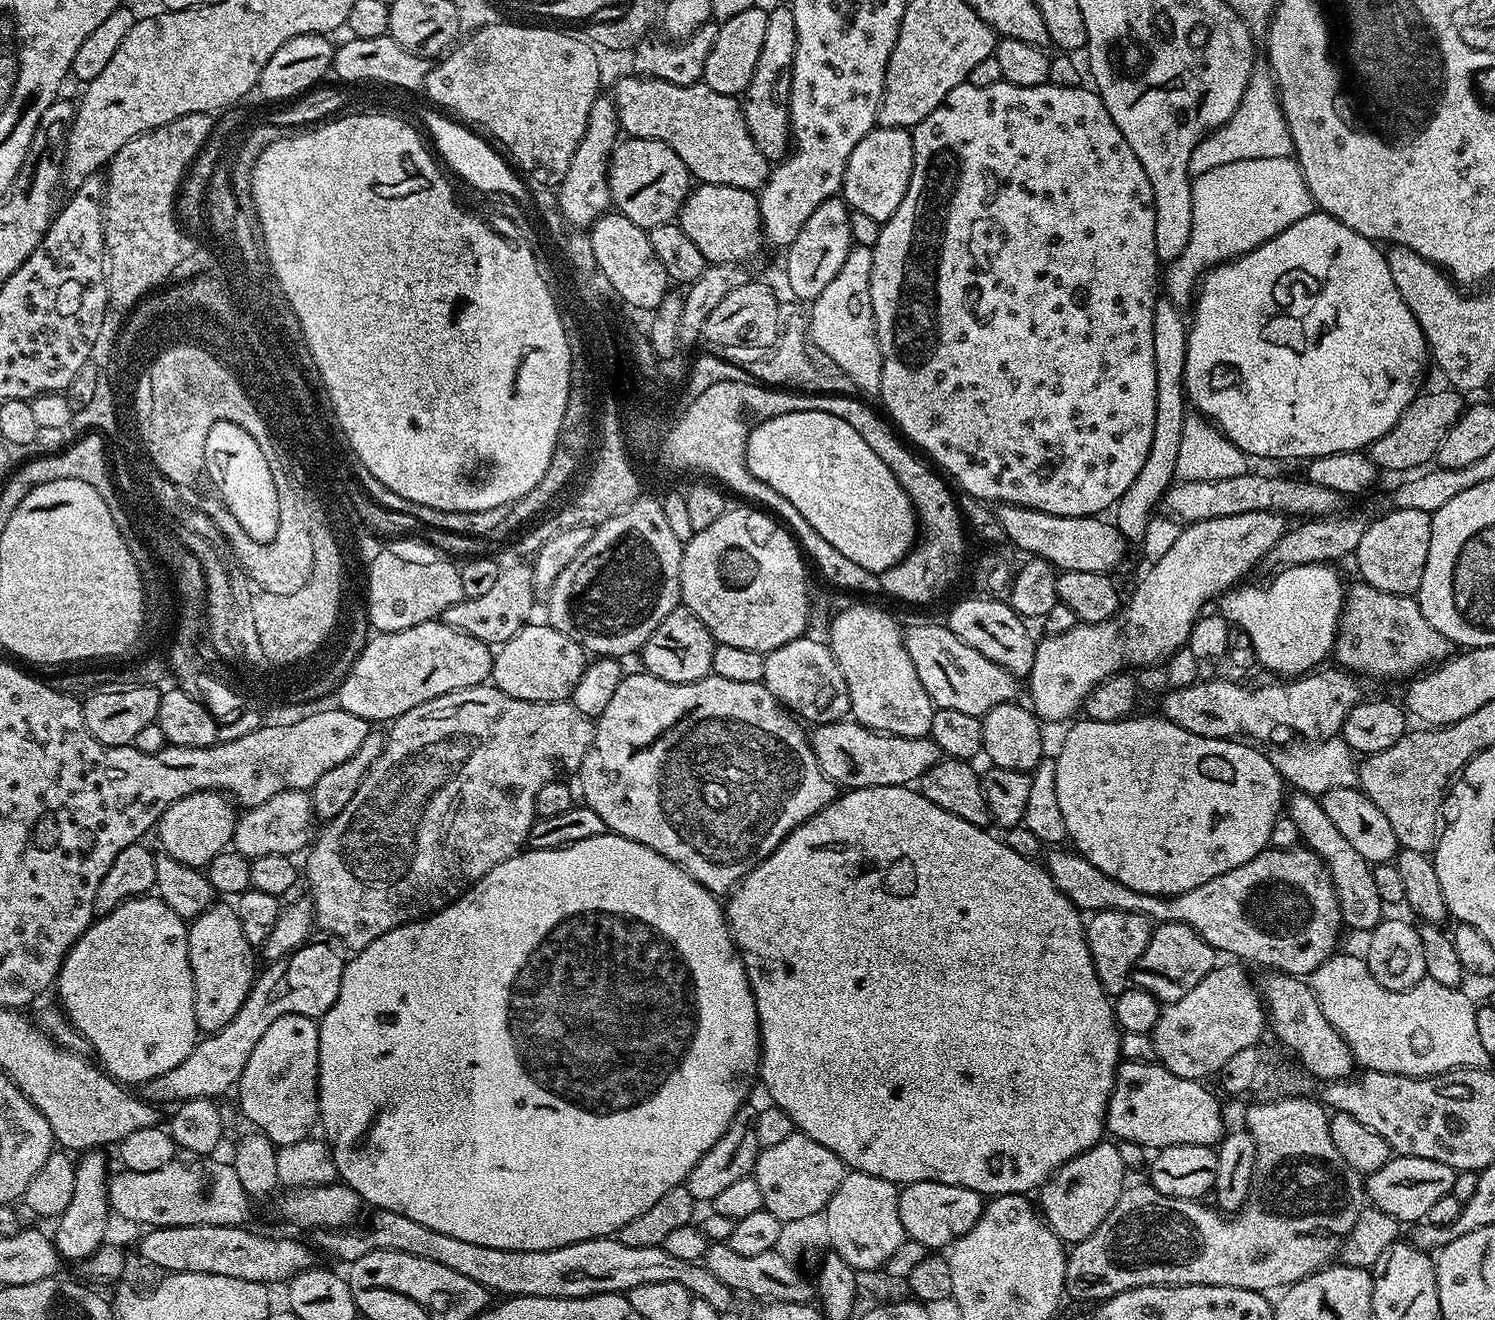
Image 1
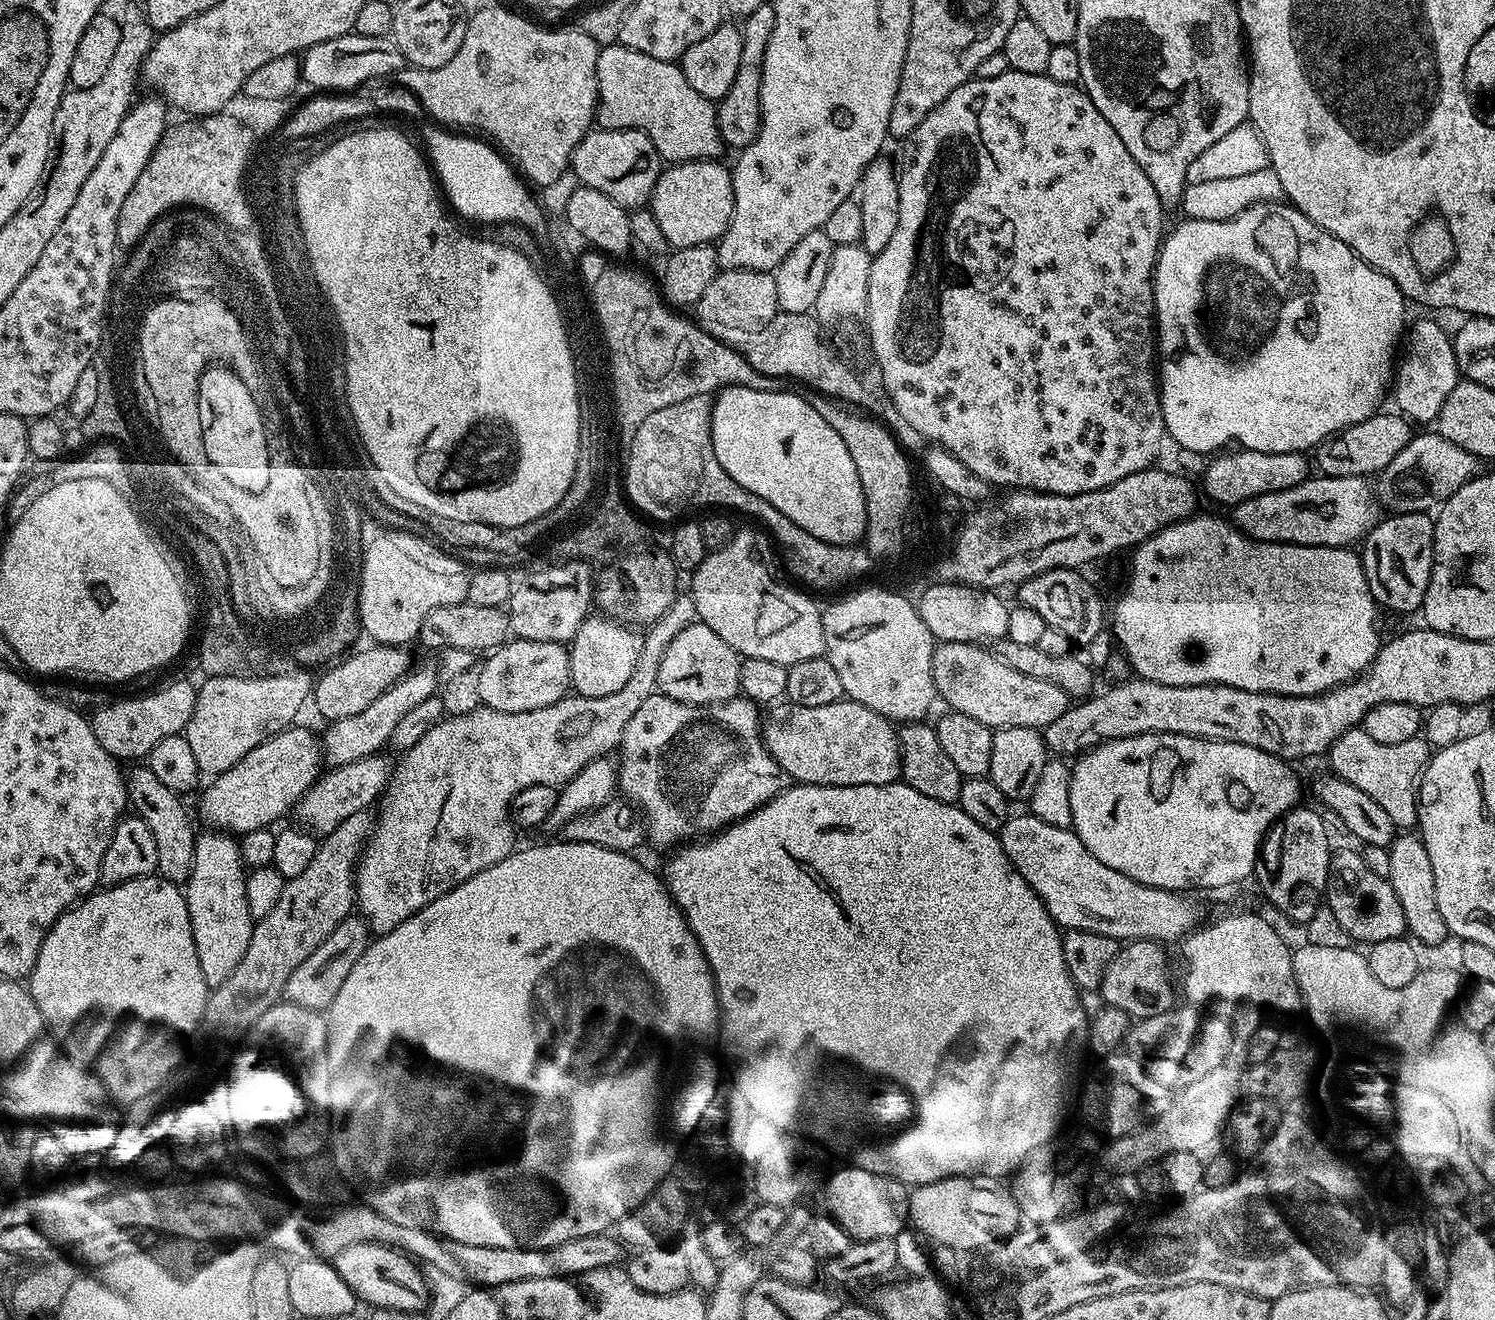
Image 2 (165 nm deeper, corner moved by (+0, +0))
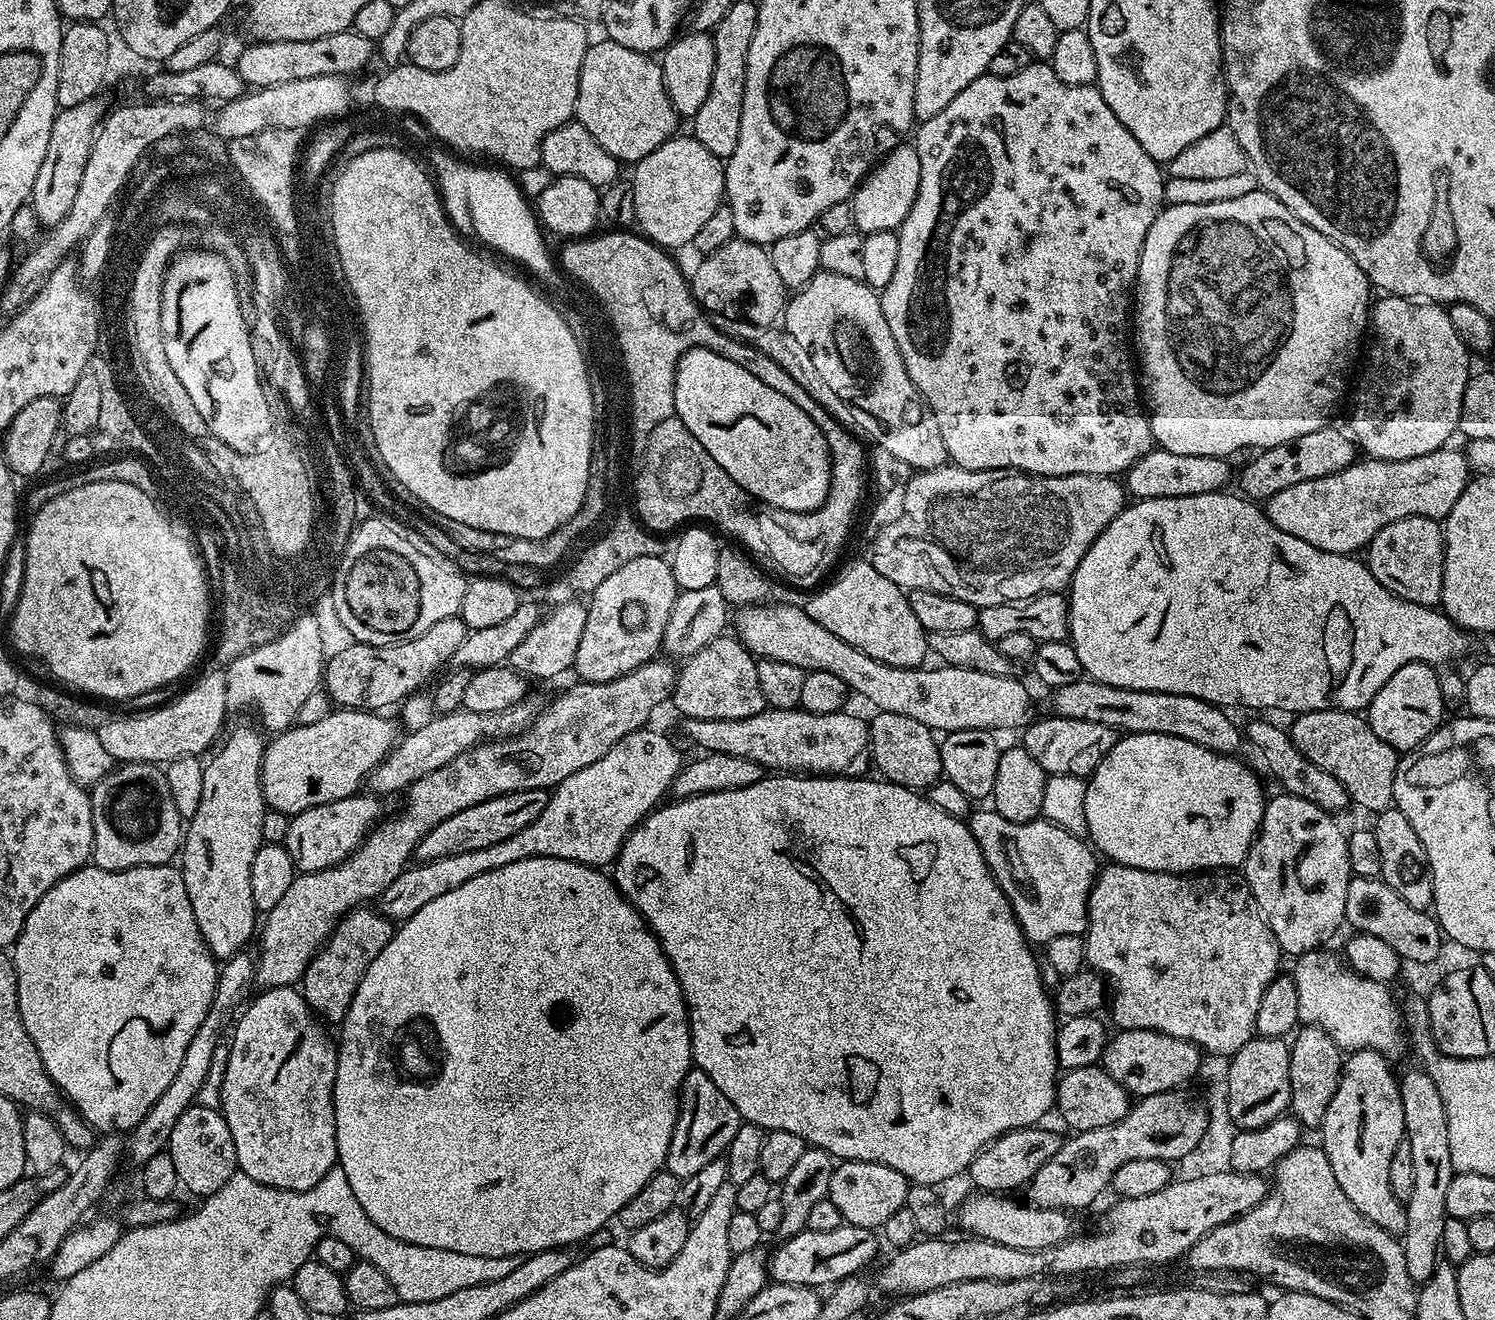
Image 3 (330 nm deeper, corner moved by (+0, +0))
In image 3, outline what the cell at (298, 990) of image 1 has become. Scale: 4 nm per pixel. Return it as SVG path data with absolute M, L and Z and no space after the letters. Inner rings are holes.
M645 726L639 728L637 732L626 734L626 738L622 738L613 748L606 750L606 754L602 754L602 758L598 758L598 762L590 762L590 766L582 766L582 770L578 770L575 774L570 774L570 778L566 778L560 784L557 784L555 788L551 789L546 802L546 810L542 810L542 814L538 814L538 818L534 822L530 822L530 826L526 826L526 830L518 830L518 834L506 838L503 842L494 842L494 846L482 846L482 850L466 850L466 854L450 854L446 858L416 862L405 868L402 874L398 874L398 878L394 878L394 882L390 882L390 886L386 886L386 890L382 890L382 894L378 898L380 915L387 916L393 922L409 920L414 914L418 914L418 910L422 910L422 906L427 906L430 902L434 902L434 898L442 898L442 894L450 894L450 890L458 890L458 886L462 886L462 882L470 882L470 878L478 878L478 874L486 874L490 870L498 870L502 866L510 866L510 862L522 862L531 856L549 856L559 860L589 864L590 867L598 869L603 869L605 867L604 864L611 865L620 853L620 847L624 845L624 839L628 837L632 829L669 795L674 778L680 773L682 767L679 750L662 733L651 732L650 729L651 727Z

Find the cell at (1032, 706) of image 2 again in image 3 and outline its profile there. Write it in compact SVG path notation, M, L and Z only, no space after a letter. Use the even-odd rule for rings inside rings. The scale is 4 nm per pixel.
M1081 678L1068 686L1051 689L1051 711L1057 716L1078 718L1086 722L1102 722L1117 734L1170 734L1186 738L1186 742L1198 742L1210 750L1224 755L1233 755L1243 743L1241 729L1227 717L1225 709L1182 694L1166 694L1150 690L1126 690L1122 686L1106 686L1097 680Z

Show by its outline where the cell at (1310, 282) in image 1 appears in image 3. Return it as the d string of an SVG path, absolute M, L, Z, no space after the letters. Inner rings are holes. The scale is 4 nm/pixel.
M1257 190L1242 194L1242 198L1206 202L1198 206L1168 204L1154 218L1154 226L1150 226L1146 234L1134 289L1134 356L1138 361L1138 380L1146 393L1153 441L1174 454L1206 454L1228 458L1231 452L1240 452L1243 448L1273 448L1325 427L1331 421L1328 419L1332 416L1332 407L1344 392L1348 367L1360 348L1360 339L1363 336L1365 339L1370 324L1368 292L1370 285L1366 274L1358 262L1350 258L1348 251L1302 222L1302 218L1295 216L1271 192Z

